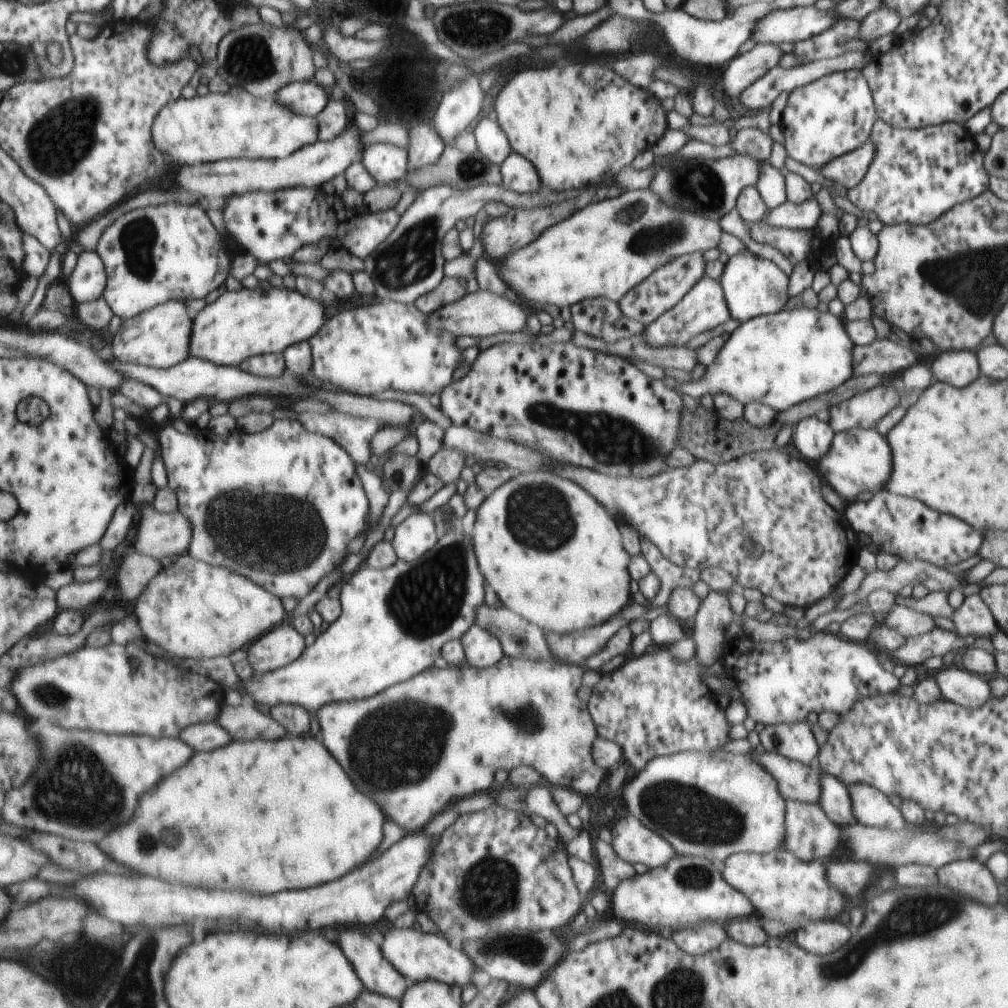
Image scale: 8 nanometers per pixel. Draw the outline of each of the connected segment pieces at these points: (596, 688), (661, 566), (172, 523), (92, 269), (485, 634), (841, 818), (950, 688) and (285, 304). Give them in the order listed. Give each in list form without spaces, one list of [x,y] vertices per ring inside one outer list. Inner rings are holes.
[[[669,650],[631,656],[616,669],[600,674],[585,702],[589,716],[597,720],[601,737],[615,742],[634,770],[657,756],[683,751],[715,753],[729,740],[729,728],[723,710],[717,708],[709,688],[703,684],[705,674],[719,676],[723,664],[699,664],[695,658],[675,660]]]
[[[645,538],[639,539],[639,554],[647,562],[649,570],[659,581],[659,590],[653,600],[645,600],[647,607],[657,608],[666,606],[670,592],[675,587],[691,588],[698,580],[700,570],[688,566],[675,566],[657,550],[654,544]]]
[[[149,506],[139,526],[137,550],[145,550],[145,554],[153,558],[173,559],[173,556],[177,558],[187,554],[191,538],[193,524],[185,514],[159,514],[156,508]]]
[[[83,251],[69,276],[62,280],[73,302],[85,303],[99,300],[107,288],[107,268],[97,251]]]
[[[472,625],[461,636],[464,660],[473,668],[487,668],[504,656],[500,641],[488,629]]]
[[[822,771],[819,772],[819,786],[821,786],[821,794],[815,804],[823,810],[823,814],[828,816],[833,824],[843,828],[849,826],[851,822],[855,824],[855,816],[851,814],[849,792],[845,790],[845,786]]]
[[[953,664],[938,670],[933,680],[937,681],[941,699],[965,708],[979,708],[992,696],[986,678]]]
[[[271,286],[268,290],[242,287],[238,291],[225,291],[216,301],[206,305],[194,316],[191,355],[222,366],[239,367],[244,360],[251,359],[251,356],[284,353],[289,346],[309,341],[326,321],[323,303],[308,298],[297,290]]]

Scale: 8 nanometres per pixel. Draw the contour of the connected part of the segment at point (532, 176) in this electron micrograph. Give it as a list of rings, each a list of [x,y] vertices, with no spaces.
[[[511,151],[499,166],[502,187],[517,194],[533,194],[540,187],[536,169],[525,157]]]

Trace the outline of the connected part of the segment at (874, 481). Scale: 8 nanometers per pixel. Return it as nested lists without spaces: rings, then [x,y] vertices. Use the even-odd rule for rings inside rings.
[[[851,428],[833,435],[831,446],[821,456],[821,460],[813,462],[819,476],[829,484],[843,500],[856,500],[857,494],[869,492],[875,495],[883,491],[885,484],[892,475],[892,449],[889,448],[886,436],[882,436],[875,429]]]

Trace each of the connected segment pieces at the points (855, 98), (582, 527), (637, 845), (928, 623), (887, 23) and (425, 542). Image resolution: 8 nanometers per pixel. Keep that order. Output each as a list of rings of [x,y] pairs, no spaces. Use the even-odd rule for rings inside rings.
[[[849,70],[849,72],[833,72],[812,80],[809,84],[794,88],[783,107],[779,127],[783,133],[786,156],[815,170],[821,168],[825,162],[863,146],[869,139],[871,126],[876,119],[873,98],[865,79],[857,70]]]
[[[539,470],[537,472],[514,473],[501,486],[497,486],[495,490],[486,495],[483,502],[477,506],[470,537],[471,546],[474,546],[473,552],[475,553],[475,562],[477,562],[477,570],[481,572],[484,581],[497,595],[501,607],[517,614],[517,616],[521,616],[523,620],[535,624],[541,630],[555,634],[565,634],[599,625],[601,622],[607,622],[613,614],[617,614],[629,602],[629,574],[627,574],[627,568],[625,568],[629,556],[627,556],[627,552],[621,544],[617,524],[613,522],[613,518],[609,516],[609,512],[600,501],[592,494],[585,492],[581,485],[573,484],[570,480]]]
[[[628,813],[622,817],[612,820],[609,828],[613,840],[609,846],[613,848],[617,858],[627,862],[627,864],[643,864],[648,869],[665,866],[672,860],[672,845],[668,843],[660,834],[653,832],[650,828],[645,828],[637,817]]]
[[[896,604],[886,612],[881,624],[885,624],[887,628],[895,630],[897,634],[905,638],[925,634],[927,630],[936,627],[929,614],[919,614],[919,612],[911,610],[911,606],[908,608]]]
[[[880,8],[866,14],[859,21],[859,32],[857,38],[861,42],[870,43],[879,36],[893,34],[899,24],[899,14],[891,8]]]
[[[421,512],[411,513],[394,528],[391,548],[397,559],[411,562],[422,558],[436,544],[435,521]]]

